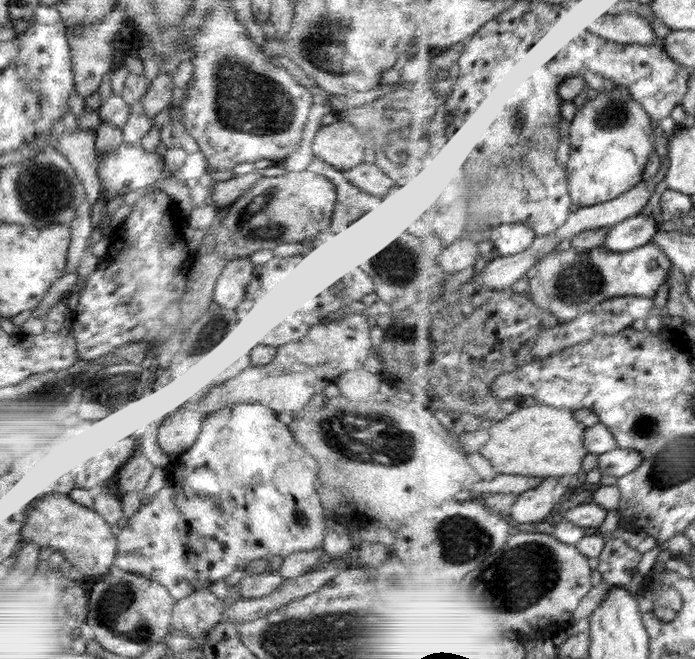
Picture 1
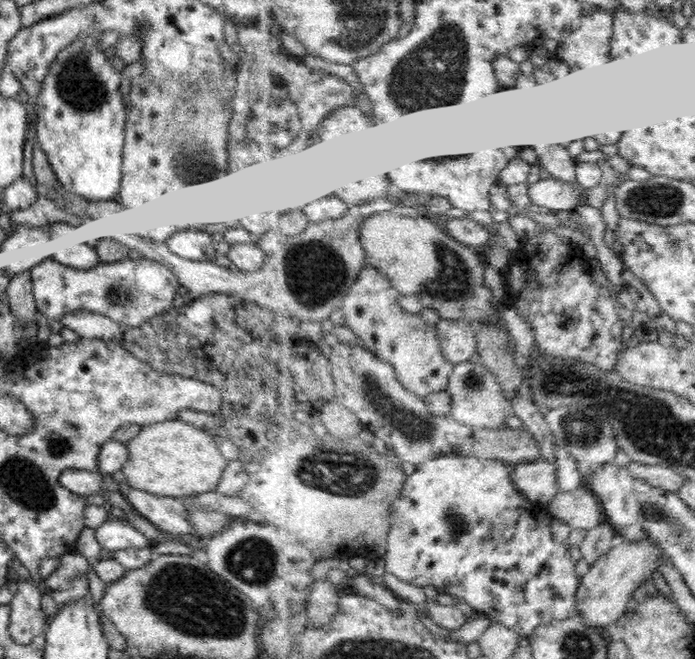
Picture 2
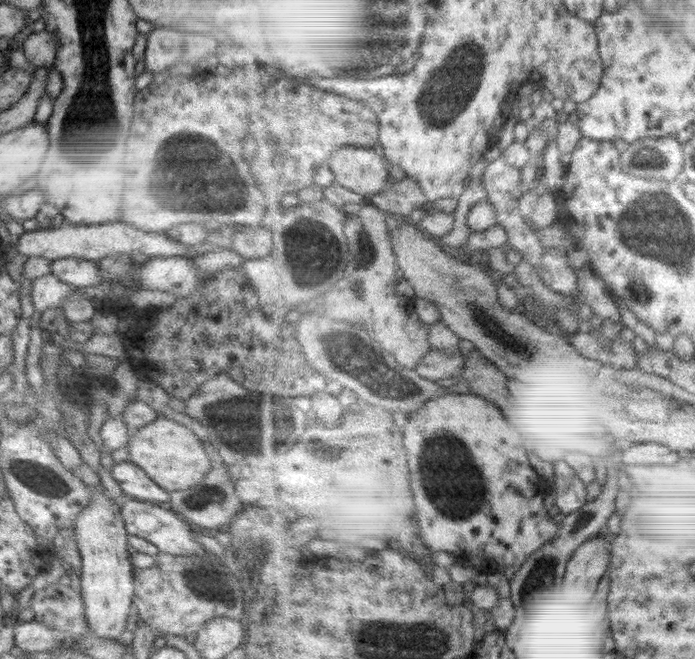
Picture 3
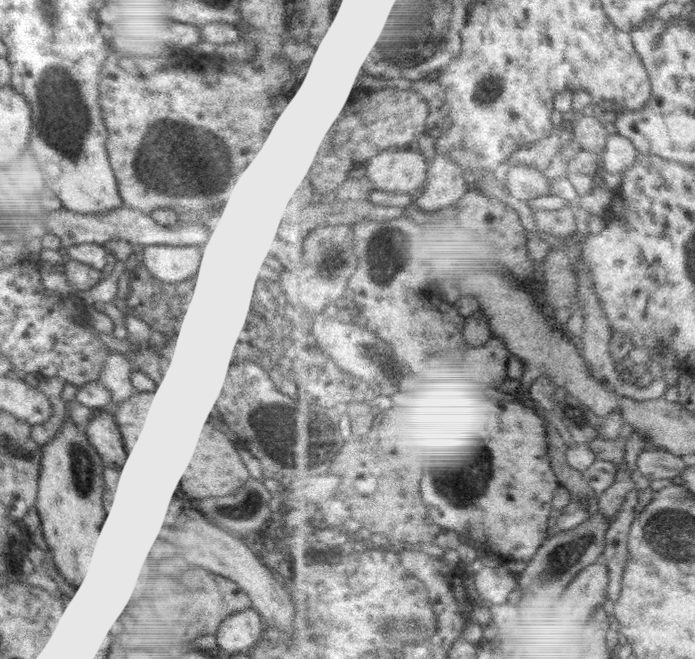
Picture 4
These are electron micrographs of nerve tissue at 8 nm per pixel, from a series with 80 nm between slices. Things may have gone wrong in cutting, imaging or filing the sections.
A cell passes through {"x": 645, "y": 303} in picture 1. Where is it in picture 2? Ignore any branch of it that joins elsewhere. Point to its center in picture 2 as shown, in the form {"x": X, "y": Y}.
{"x": 88, "y": 325}

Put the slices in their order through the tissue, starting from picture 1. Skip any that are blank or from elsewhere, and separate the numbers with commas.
1, 2, 3, 4

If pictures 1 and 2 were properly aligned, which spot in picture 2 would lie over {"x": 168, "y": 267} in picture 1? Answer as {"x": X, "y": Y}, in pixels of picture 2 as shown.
{"x": 525, "y": 295}

